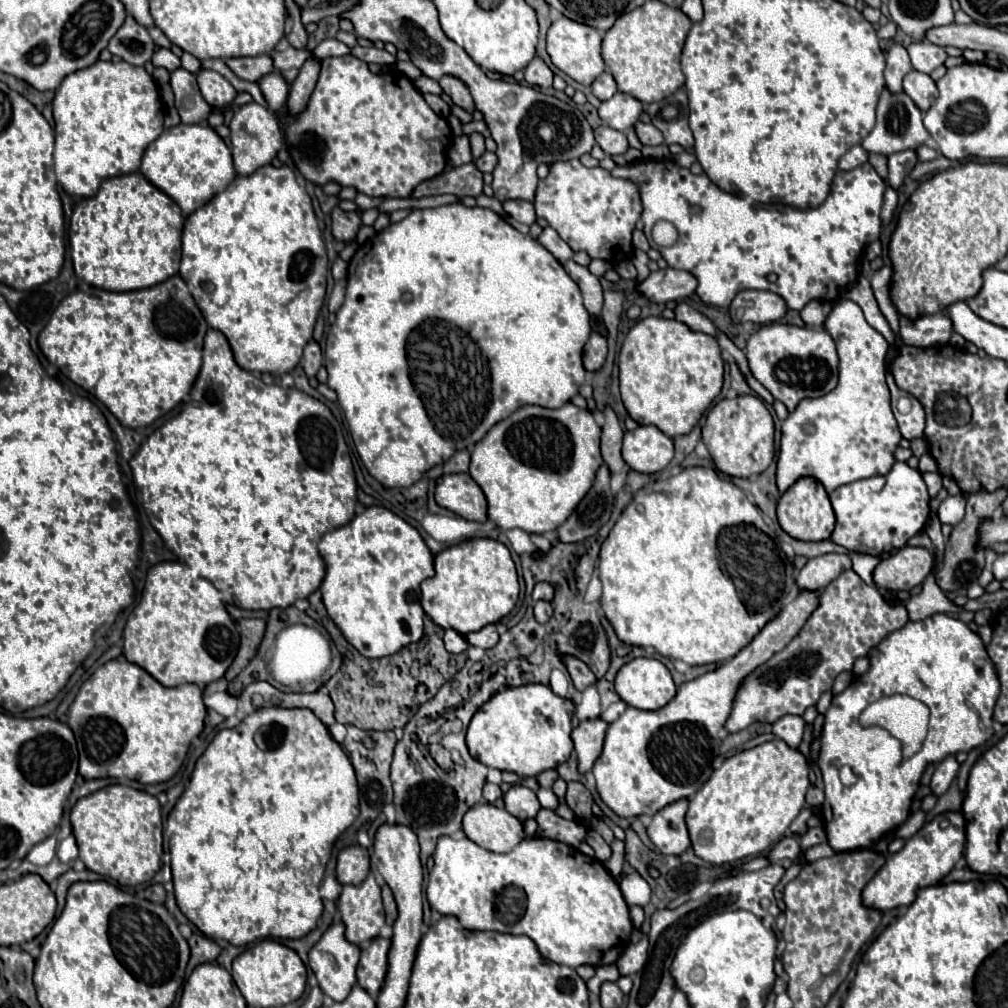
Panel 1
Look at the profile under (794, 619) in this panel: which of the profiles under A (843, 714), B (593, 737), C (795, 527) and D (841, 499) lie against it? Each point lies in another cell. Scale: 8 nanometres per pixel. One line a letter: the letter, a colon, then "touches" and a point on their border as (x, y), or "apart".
A: apart
B: touches (602, 747)
C: apart
D: apart

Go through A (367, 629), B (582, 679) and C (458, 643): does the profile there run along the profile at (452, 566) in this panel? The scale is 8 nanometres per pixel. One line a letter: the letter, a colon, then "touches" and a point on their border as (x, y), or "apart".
A: touches (420, 588)
B: apart
C: touches (455, 630)

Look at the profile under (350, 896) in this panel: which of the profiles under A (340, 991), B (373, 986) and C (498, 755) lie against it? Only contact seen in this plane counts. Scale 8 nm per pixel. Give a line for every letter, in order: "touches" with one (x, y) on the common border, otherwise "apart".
A: touches (346, 936)
B: touches (372, 939)
C: apart

